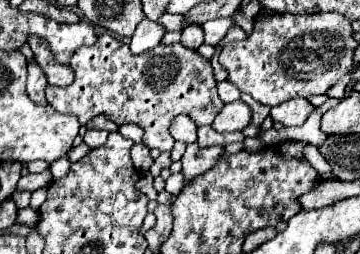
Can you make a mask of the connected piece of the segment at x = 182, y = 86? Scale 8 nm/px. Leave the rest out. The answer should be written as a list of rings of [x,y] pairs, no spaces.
[[[101,34],[93,46],[81,46],[81,50],[77,50],[73,54],[69,66],[75,72],[75,80],[67,88],[47,86],[45,98],[47,98],[49,106],[53,106],[61,114],[77,116],[77,120],[81,124],[87,124],[91,118],[95,118],[99,114],[103,114],[117,126],[133,122],[143,128],[141,144],[147,148],[157,148],[161,152],[171,152],[171,148],[173,148],[173,136],[169,134],[169,124],[171,124],[173,116],[187,114],[195,120],[197,126],[203,126],[203,124],[211,124],[215,120],[215,116],[221,112],[221,108],[225,106],[217,94],[217,82],[213,78],[211,62],[205,60],[203,56],[199,56],[197,50],[185,48],[179,42],[169,44],[169,46],[159,44],[157,48],[135,56],[135,54],[131,54],[129,46],[123,44],[121,40],[117,40],[109,34]]]

